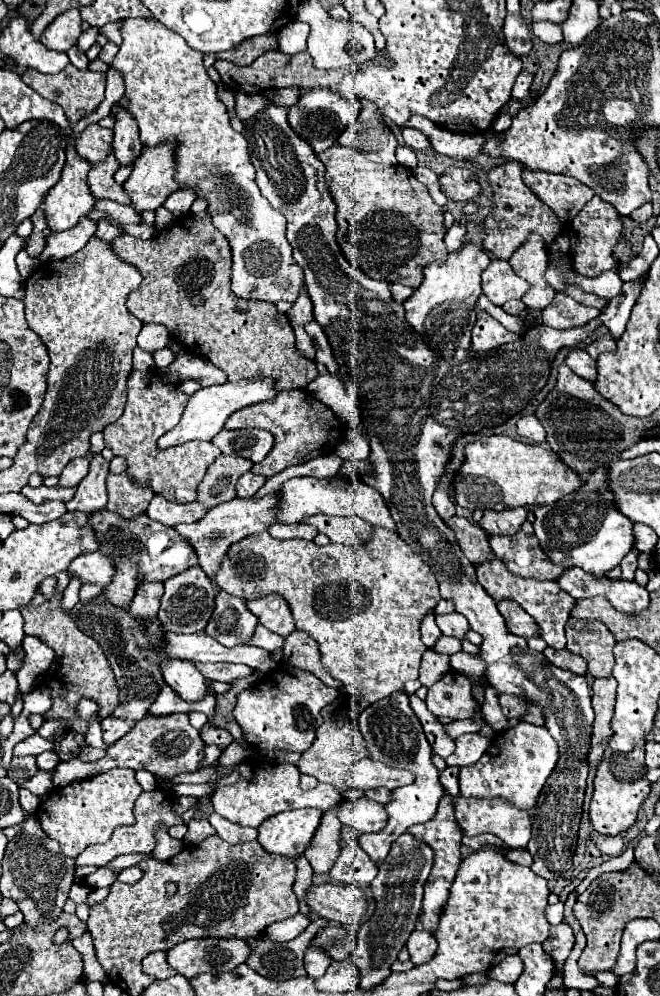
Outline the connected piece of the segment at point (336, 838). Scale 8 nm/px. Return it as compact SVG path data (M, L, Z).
M334 806L322 814L312 844L304 854L316 874L324 874L334 866L340 854L340 830L342 830L342 822L338 818L338 806Z

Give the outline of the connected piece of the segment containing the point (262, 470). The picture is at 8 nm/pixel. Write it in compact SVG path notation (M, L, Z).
M282 390L270 402L242 408L226 420L224 428L228 428L228 430L264 428L274 434L274 438L276 438L274 448L263 461L254 464L251 469L252 473L260 474L264 478L272 478L274 474L282 472L284 468L308 462L316 456L332 454L338 444L338 418L326 404L316 400L312 394L306 394L304 390Z

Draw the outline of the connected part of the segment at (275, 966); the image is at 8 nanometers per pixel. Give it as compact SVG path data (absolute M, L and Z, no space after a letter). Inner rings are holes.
M318 918L310 922L310 926L294 940L290 942L272 942L268 940L268 936L258 936L258 938L248 938L246 942L252 948L250 958L246 960L246 964L256 970L258 974L272 978L272 980L288 980L288 978L296 978L296 976L306 976L302 958L304 952L310 944L310 940L314 938L316 930L320 926L327 926L329 921L324 918Z

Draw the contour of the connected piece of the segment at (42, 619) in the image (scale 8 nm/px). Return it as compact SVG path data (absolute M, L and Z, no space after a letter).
M60 572L56 576L56 580L58 580L56 594L50 602L44 602L40 606L26 604L26 606L20 606L20 612L22 612L24 622L26 622L24 624L26 634L40 638L44 644L48 644L56 652L54 662L44 676L48 680L40 680L40 684L38 684L38 686L48 688L50 694L52 694L52 710L44 714L44 720L54 720L54 718L64 720L68 724L66 730L72 730L72 732L78 732L78 734L84 736L86 730L88 730L88 724L78 718L78 700L82 700L82 698L94 700L100 708L98 710L100 720L104 720L118 706L118 686L116 686L112 668L110 668L102 648L92 638L88 638L86 634L82 634L78 630L78 626L70 618L70 610L64 610L62 604L60 604L62 592L66 590L66 586L70 582L68 572Z

